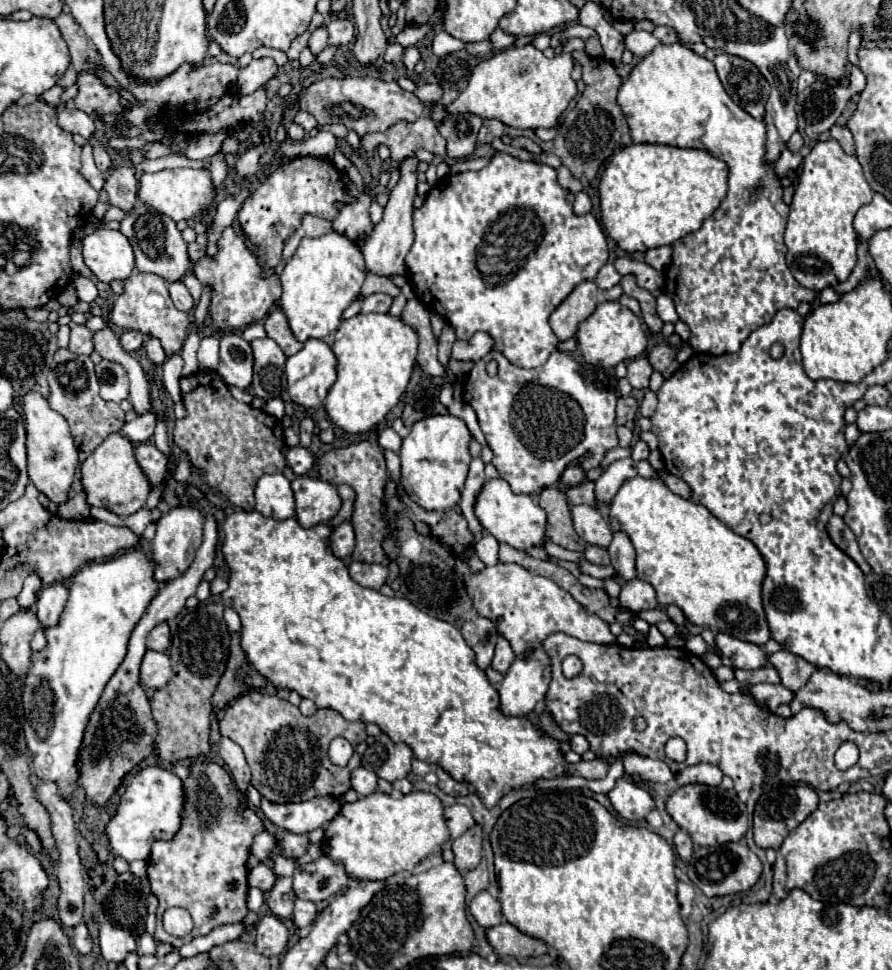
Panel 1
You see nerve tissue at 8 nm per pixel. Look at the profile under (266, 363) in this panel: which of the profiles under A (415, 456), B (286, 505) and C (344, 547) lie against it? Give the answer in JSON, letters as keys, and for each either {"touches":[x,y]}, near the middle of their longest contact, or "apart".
{"A":"apart","B":"apart","C":"apart"}

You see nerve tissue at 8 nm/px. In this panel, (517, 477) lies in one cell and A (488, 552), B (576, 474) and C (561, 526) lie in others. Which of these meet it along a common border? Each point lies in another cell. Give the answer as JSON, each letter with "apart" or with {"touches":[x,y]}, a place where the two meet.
{"A":"apart","B":{"touches":[570,466]},"C":{"touches":[547,487]}}

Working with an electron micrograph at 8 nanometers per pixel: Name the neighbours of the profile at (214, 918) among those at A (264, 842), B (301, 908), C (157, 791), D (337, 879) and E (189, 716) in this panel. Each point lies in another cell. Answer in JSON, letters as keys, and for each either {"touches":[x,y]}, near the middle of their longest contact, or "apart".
{"A":{"touches":[251,847]},"B":"apart","C":{"touches":[180,826]},"D":"apart","E":{"touches":[200,758]}}

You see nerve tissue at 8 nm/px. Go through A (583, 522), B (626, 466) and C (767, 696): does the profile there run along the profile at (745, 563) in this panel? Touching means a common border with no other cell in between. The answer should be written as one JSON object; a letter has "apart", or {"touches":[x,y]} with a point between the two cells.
{"A":{"touches":[609,522]},"B":{"touches":[619,487]},"C":"apart"}

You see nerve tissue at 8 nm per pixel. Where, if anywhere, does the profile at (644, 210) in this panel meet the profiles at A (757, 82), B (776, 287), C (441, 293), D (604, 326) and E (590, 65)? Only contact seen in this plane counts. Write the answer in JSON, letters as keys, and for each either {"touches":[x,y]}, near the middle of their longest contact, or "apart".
{"A":"apart","B":{"touches":[710,155]},"C":{"touches":[602,228]},"D":"apart","E":{"touches":[621,148]}}

